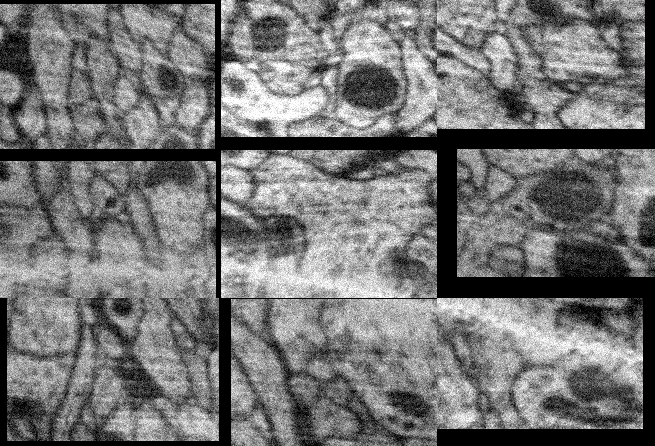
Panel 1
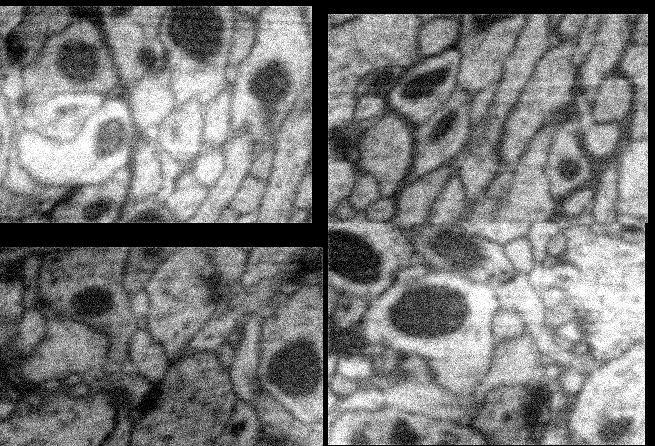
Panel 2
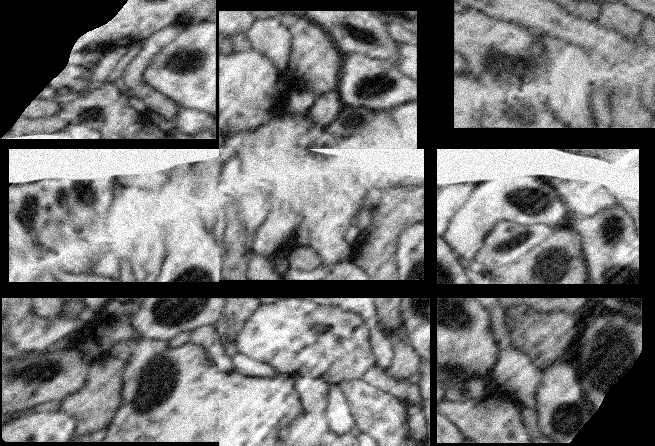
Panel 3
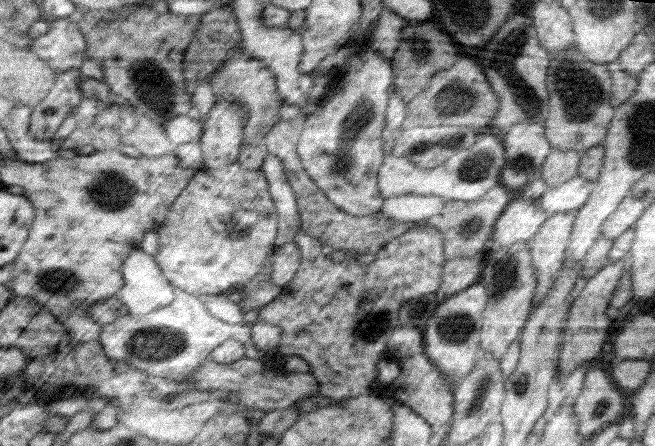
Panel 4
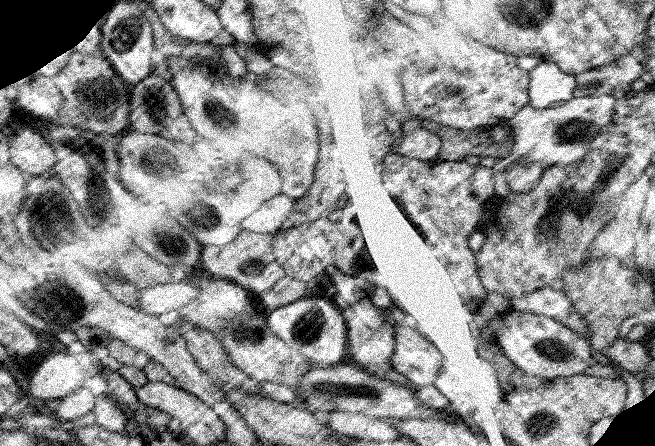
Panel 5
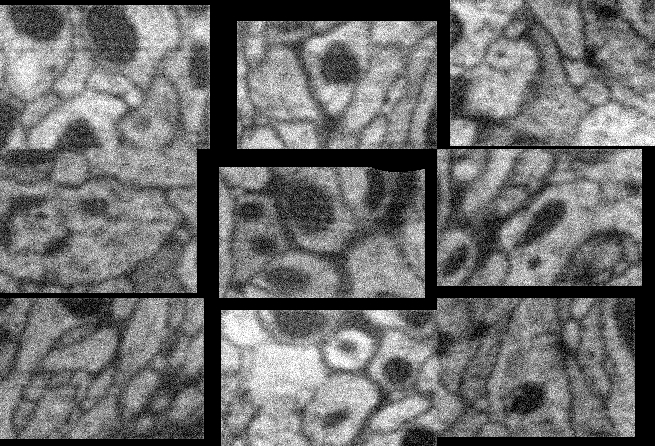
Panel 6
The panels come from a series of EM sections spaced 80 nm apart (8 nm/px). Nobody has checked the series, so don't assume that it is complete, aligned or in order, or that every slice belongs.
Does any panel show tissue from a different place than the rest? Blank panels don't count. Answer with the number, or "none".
none

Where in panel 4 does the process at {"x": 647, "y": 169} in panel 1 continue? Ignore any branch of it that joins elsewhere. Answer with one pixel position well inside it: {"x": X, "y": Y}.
{"x": 89, "y": 211}

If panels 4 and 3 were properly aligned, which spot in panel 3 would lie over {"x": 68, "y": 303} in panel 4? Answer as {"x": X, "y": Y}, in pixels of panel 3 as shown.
{"x": 151, "y": 372}

